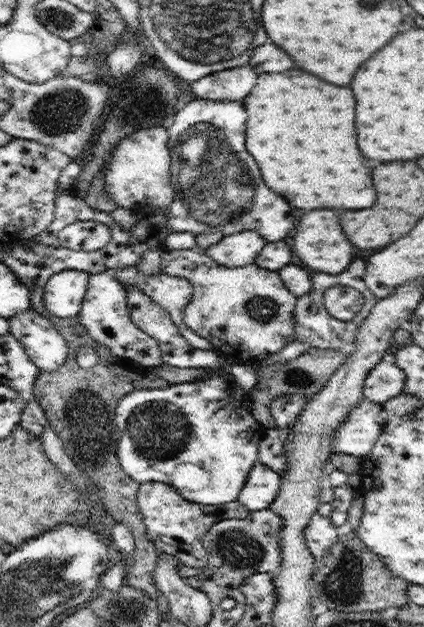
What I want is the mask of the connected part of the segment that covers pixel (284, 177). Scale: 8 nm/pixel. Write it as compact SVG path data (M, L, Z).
M305 70L259 74L245 106L247 150L255 156L265 184L295 204L295 208L361 210L375 204L375 186L371 182L373 168L367 164L355 138L355 98L351 88L333 86Z

